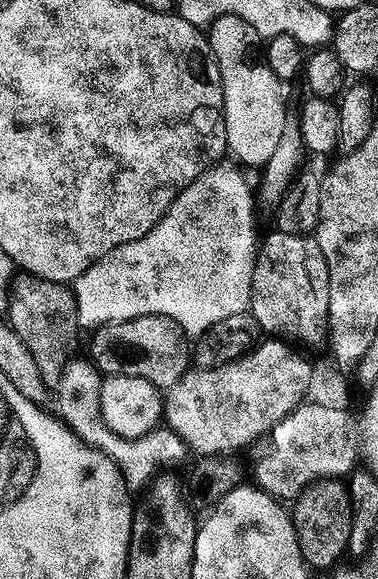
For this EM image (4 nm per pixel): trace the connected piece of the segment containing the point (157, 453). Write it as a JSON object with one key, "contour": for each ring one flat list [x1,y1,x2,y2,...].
{"contour":[[75,356,70,360,58,381,56,386,57,416,84,443,88,443,99,453,107,453,122,470,122,478,131,490,137,491,142,488,145,490,163,471,178,467,174,465,180,464,185,459,188,447,180,439,180,435,176,435,168,427,156,428,142,437,128,438,113,433,108,423,104,423,100,411,100,391,104,374,94,366,93,361,85,356,82,357]]}

